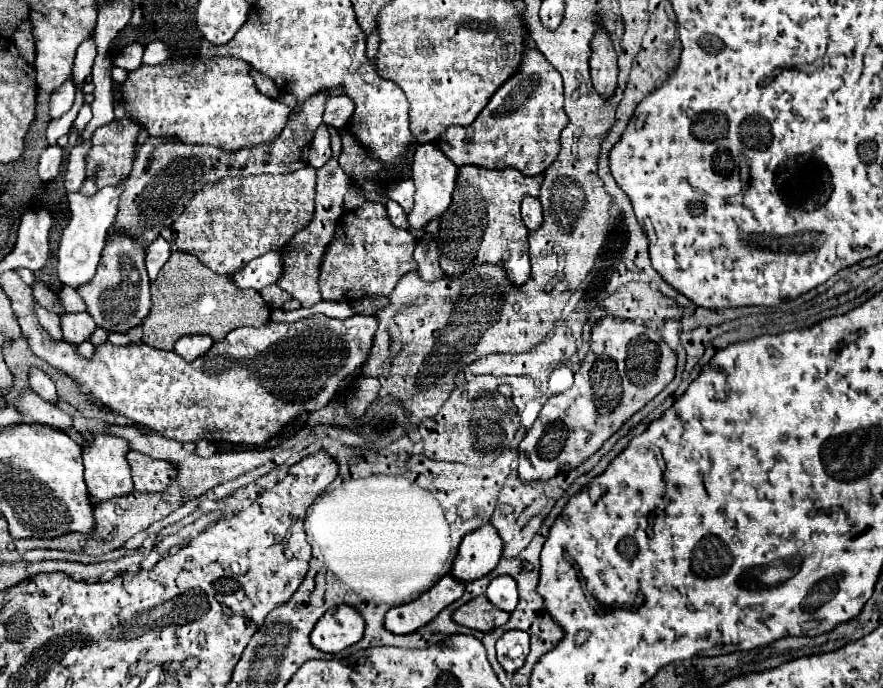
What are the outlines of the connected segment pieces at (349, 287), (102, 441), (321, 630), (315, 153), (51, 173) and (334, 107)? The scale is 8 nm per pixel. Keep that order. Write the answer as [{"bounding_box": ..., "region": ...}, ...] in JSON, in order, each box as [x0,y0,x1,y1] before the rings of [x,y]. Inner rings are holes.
[{"bounding_box":[320,202,418,302],"region":[[[364,202],[358,210],[348,212],[338,228],[336,236],[326,248],[320,274],[320,292],[322,300],[344,300],[356,302],[364,296],[390,296],[396,282],[410,270],[416,270],[418,264],[412,258],[414,236],[408,230],[396,228],[388,214],[386,206],[376,202]]]},{"bounding_box":[82,432,134,502],"region":[[[96,432],[92,438],[86,440],[82,446],[82,458],[84,458],[84,482],[88,486],[88,494],[92,502],[108,500],[114,496],[124,496],[134,490],[132,486],[132,474],[130,474],[130,464],[126,462],[126,454],[130,452],[130,446],[124,438],[106,434],[106,432]]]},{"bounding_box":[310,604,366,654],"region":[[[338,604],[318,620],[310,634],[310,640],[318,650],[336,654],[356,644],[364,636],[364,628],[366,622],[354,606]]]},{"bounding_box":[310,124,332,168],"region":[[[322,124],[318,130],[316,130],[316,136],[312,140],[312,148],[310,148],[310,166],[314,168],[320,168],[324,166],[332,156],[332,150],[330,150],[330,130],[326,124]]]},{"bounding_box":[38,145,63,182],"region":[[[58,145],[49,146],[44,150],[40,156],[40,166],[38,166],[40,180],[42,182],[54,180],[60,174],[60,166],[62,166],[63,161],[62,148]]]},{"bounding_box":[324,94,354,128],"region":[[[332,94],[326,98],[326,110],[324,110],[324,122],[334,128],[342,128],[350,114],[354,112],[354,104],[346,96]]]}]

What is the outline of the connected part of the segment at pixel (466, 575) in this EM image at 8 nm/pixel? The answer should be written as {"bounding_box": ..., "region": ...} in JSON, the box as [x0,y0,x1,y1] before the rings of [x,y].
{"bounding_box":[452,522,502,582],"region":[[[492,522],[482,524],[462,538],[452,574],[464,582],[486,576],[498,564],[502,548],[502,538],[498,530],[494,530]]]}

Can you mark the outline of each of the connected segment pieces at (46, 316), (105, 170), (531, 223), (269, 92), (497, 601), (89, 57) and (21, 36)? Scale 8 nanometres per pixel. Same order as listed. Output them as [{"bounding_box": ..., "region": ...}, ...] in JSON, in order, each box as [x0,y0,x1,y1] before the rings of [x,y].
[{"bounding_box":[34,300,62,340],"region":[[[34,300],[34,312],[36,312],[36,316],[38,316],[40,324],[42,324],[50,334],[52,334],[52,338],[62,340],[60,324],[58,324],[58,320],[60,320],[60,318],[54,318],[54,314],[50,314],[50,310],[42,310],[42,308],[38,306],[38,300]]]},{"bounding_box":[86,118,140,188],"region":[[[122,118],[112,120],[94,132],[92,150],[86,158],[86,172],[98,174],[98,188],[114,186],[130,174],[138,130],[140,126],[132,118]]]},{"bounding_box":[522,196,542,230],"region":[[[526,196],[522,200],[522,218],[524,224],[528,226],[528,230],[536,230],[542,224],[542,206],[540,200],[534,196]]]},{"bounding_box":[250,66,278,98],"region":[[[250,66],[250,74],[252,74],[252,78],[254,78],[254,82],[256,82],[256,86],[258,86],[258,90],[262,92],[262,94],[266,94],[268,98],[278,98],[278,88],[274,86],[274,82],[270,82],[270,78],[266,78],[264,74],[258,74],[256,70],[254,70],[254,66]]]},{"bounding_box":[486,574,518,612],"region":[[[506,574],[504,576],[496,576],[490,582],[490,586],[486,590],[486,596],[500,610],[512,612],[516,608],[516,604],[518,604],[518,588],[516,588],[514,578],[510,578]]]},{"bounding_box":[72,38,97,86],"region":[[[88,38],[86,42],[82,42],[78,46],[72,67],[72,78],[74,78],[76,86],[80,86],[84,82],[84,78],[90,76],[96,55],[97,50],[92,38]]]},{"bounding_box":[12,18,34,66],"region":[[[26,18],[26,22],[22,22],[22,26],[14,32],[12,42],[18,46],[22,58],[34,66],[34,34],[30,34],[30,18]]]}]

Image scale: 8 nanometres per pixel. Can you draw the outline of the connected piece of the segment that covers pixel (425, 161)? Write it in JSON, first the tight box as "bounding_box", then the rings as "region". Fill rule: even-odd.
{"bounding_box":[408,144,456,228],"region":[[[420,144],[414,152],[412,180],[414,180],[414,186],[416,186],[416,202],[414,202],[412,212],[408,214],[408,222],[414,228],[422,228],[430,220],[442,216],[444,210],[450,206],[454,180],[456,180],[456,164],[450,162],[450,158],[446,158],[442,154],[442,150],[438,150],[434,144]]]}

